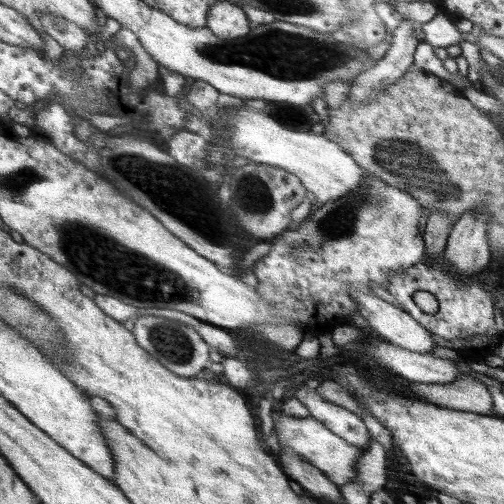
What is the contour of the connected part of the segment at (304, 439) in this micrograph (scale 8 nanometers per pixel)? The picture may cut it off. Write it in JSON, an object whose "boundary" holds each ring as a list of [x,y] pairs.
{"boundary":[[[283,413],[281,417],[274,420],[273,431],[278,434],[280,446],[298,452],[304,460],[309,461],[317,469],[321,469],[334,484],[341,487],[344,484],[352,483],[357,478],[357,464],[366,450],[349,444],[344,438],[337,436],[333,430],[326,428],[322,421],[312,417],[294,418]]]}

